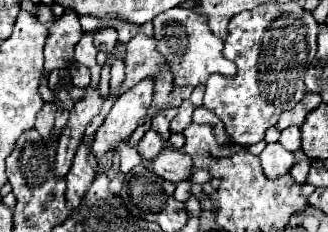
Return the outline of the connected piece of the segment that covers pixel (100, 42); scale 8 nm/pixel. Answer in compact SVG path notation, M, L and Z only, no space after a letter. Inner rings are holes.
M101 28L93 32L93 44L101 52L111 52L118 42L117 30L115 28Z

